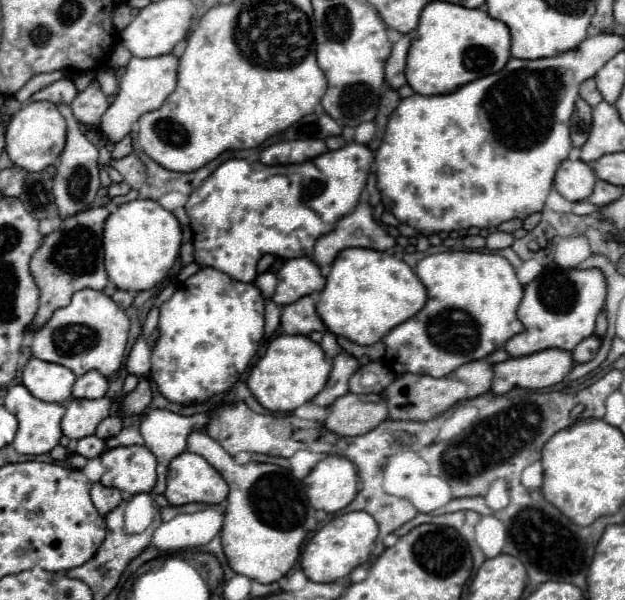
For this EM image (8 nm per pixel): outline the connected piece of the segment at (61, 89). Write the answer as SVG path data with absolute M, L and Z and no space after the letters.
M61 79L61 81L51 83L49 87L33 93L29 101L51 101L51 103L59 105L59 103L71 103L75 95L77 95L77 89L75 89L73 81Z

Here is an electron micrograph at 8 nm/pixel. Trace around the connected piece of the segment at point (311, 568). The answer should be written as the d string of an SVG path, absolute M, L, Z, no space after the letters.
M365 511L343 513L339 517L333 517L309 539L309 543L303 549L301 565L303 565L305 575L317 583L331 583L331 581L347 577L357 565L367 563L371 555L371 547L377 539L377 533L379 529L377 529L375 519Z

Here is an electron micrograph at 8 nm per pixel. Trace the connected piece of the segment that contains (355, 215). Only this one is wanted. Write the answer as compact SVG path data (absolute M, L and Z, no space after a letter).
M361 201L349 217L343 217L337 223L333 233L327 233L317 241L313 261L317 265L331 265L339 251L349 247L367 247L375 251L389 251L395 247L395 237L387 231L385 225L379 225L373 217L369 203Z

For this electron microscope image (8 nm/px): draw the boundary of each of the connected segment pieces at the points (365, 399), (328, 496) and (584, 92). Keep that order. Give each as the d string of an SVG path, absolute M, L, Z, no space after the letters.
M347 393L331 405L325 427L337 435L363 435L389 417L387 401L381 393Z
M329 455L313 467L303 483L309 503L315 509L337 513L357 495L357 469L349 459Z
M587 79L587 81L583 81L583 83L581 83L581 89L579 89L579 95L581 95L591 107L595 107L595 105L603 99L601 93L597 91L595 79Z

